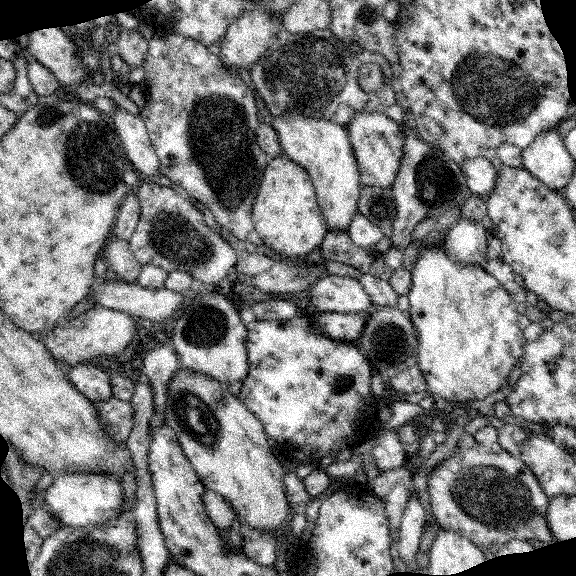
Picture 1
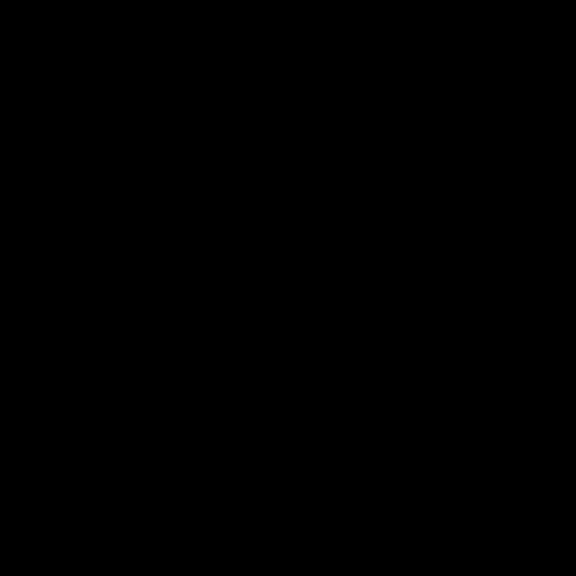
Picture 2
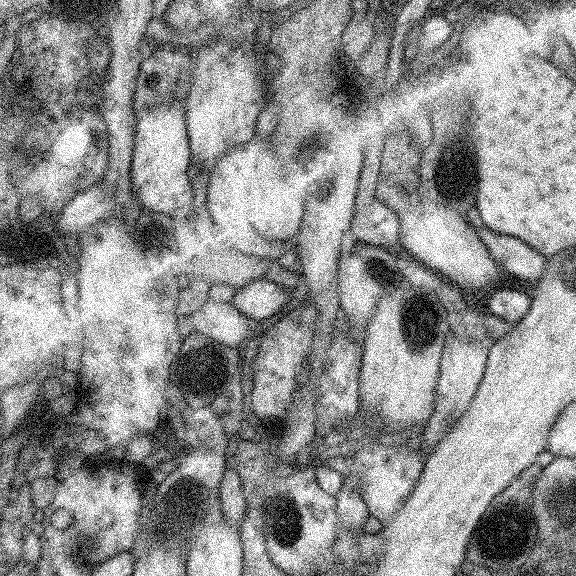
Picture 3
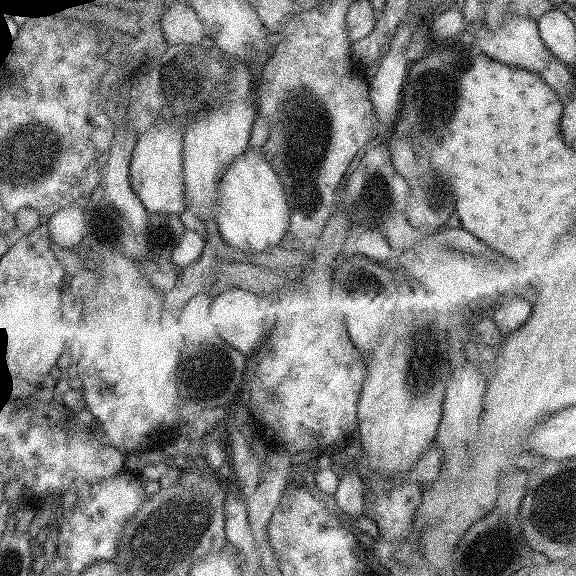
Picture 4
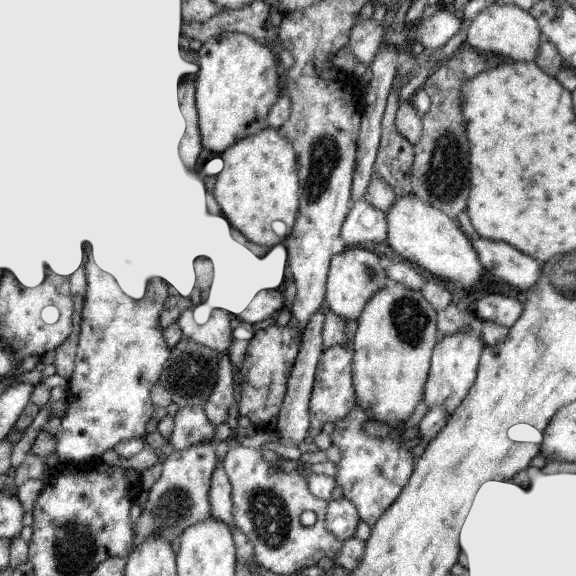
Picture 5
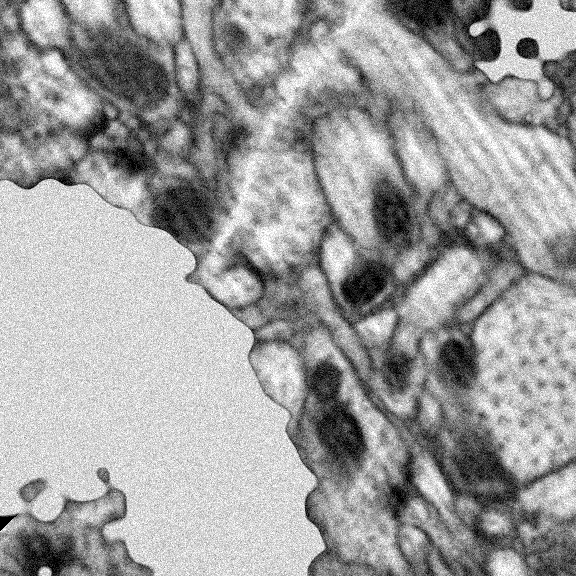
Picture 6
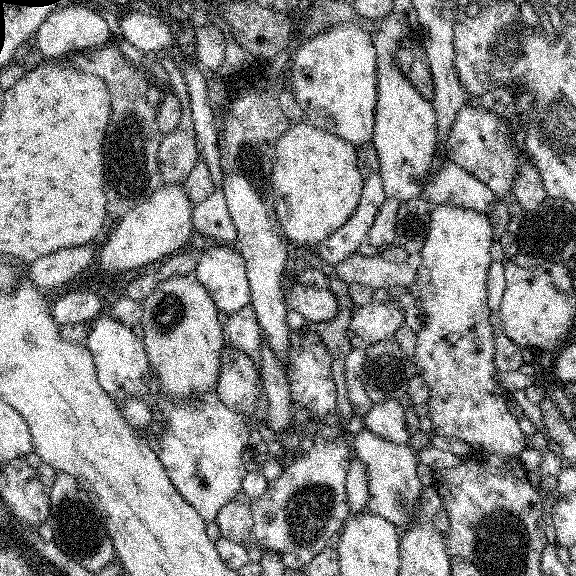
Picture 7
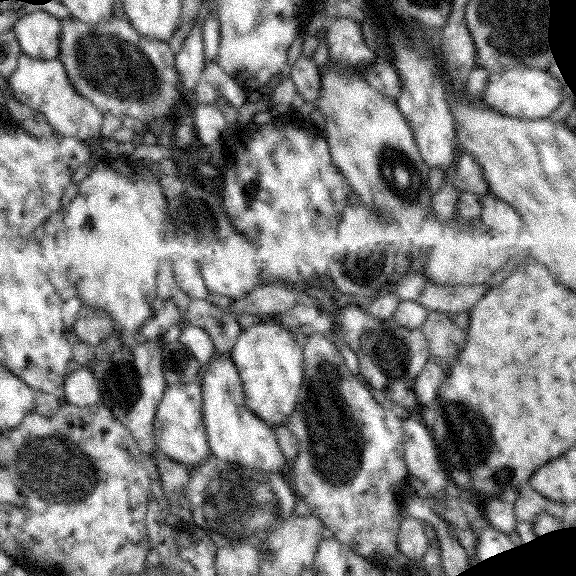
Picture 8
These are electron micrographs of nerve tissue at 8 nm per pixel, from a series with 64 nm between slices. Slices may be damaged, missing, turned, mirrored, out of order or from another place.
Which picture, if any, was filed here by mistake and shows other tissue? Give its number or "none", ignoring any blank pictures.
none

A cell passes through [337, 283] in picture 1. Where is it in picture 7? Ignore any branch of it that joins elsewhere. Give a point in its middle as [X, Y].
[318, 304]

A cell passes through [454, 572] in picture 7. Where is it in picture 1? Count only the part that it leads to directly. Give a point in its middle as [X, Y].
[568, 519]

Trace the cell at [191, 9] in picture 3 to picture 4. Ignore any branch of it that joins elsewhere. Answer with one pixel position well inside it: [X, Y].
[181, 24]

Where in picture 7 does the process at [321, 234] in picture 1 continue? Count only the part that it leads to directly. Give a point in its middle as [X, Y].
[315, 185]

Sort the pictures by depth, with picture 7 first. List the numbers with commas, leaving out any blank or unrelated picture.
7, 5, 3, 6, 4, 8, 1

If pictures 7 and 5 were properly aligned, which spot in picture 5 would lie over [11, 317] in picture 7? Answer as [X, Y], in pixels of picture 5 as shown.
[564, 317]

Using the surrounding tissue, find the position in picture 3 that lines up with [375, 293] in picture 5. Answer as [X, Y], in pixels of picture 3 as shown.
[385, 288]

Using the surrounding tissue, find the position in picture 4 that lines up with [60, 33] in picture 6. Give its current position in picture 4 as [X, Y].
[119, 575]

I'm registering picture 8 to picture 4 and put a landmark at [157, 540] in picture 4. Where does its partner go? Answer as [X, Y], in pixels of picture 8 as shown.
[107, 68]

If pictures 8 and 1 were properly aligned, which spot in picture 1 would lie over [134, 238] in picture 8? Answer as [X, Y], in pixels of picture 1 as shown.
[453, 329]

